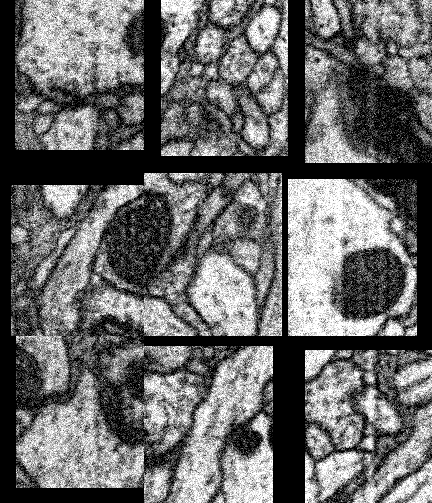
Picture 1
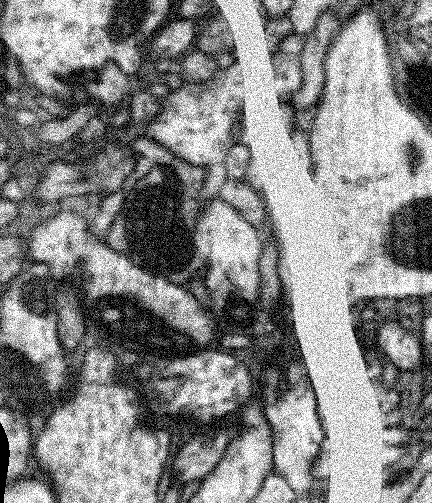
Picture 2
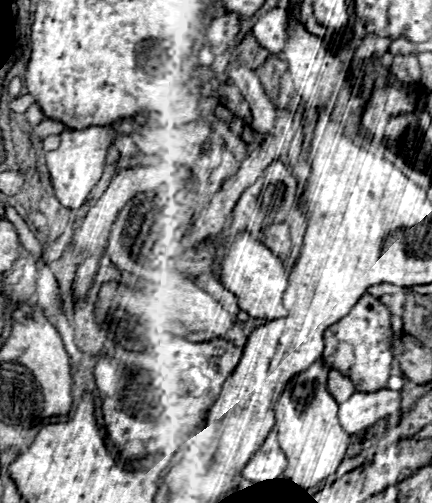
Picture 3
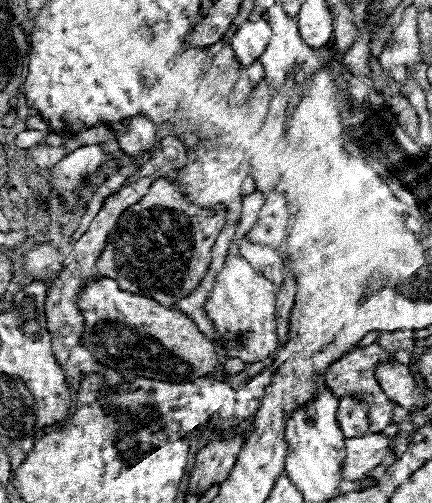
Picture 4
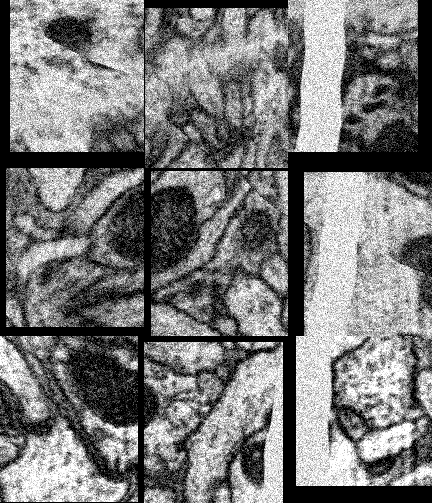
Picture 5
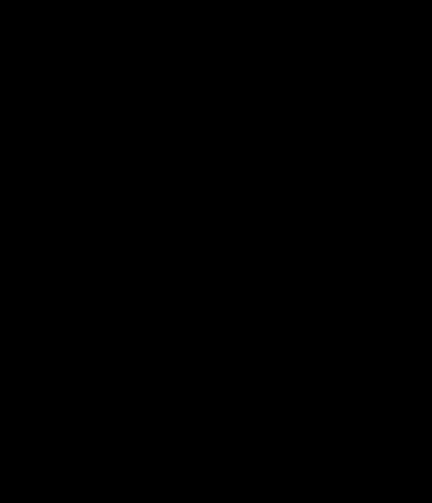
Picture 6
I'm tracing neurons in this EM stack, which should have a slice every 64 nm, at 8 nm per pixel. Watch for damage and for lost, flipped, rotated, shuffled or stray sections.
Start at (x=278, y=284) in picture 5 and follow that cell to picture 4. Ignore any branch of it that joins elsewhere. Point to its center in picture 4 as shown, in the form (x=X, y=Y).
(x=267, y=261)

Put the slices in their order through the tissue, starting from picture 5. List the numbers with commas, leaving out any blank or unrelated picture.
5, 3, 1, 4, 2

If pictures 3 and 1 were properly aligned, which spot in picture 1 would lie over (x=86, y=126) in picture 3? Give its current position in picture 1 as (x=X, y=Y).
(x=76, y=108)

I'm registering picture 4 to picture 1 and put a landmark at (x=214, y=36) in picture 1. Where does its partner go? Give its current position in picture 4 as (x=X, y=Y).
(x=199, y=54)

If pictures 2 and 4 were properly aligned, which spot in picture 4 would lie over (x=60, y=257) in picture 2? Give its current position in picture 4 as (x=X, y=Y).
(x=46, y=279)

